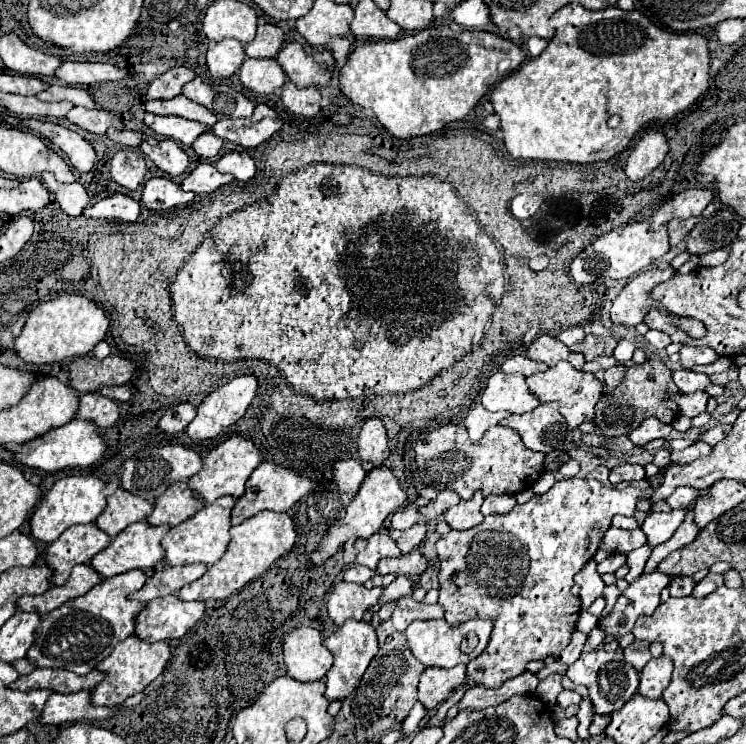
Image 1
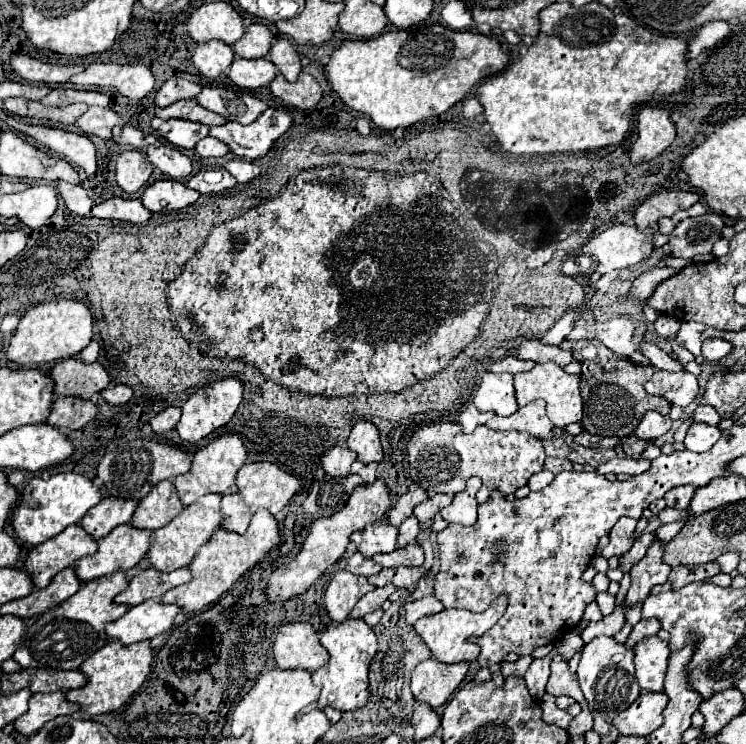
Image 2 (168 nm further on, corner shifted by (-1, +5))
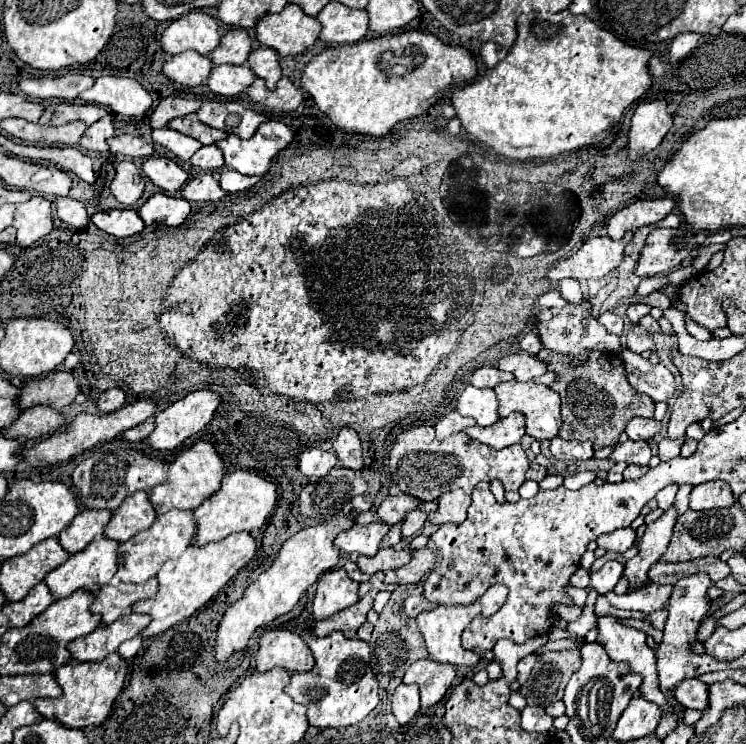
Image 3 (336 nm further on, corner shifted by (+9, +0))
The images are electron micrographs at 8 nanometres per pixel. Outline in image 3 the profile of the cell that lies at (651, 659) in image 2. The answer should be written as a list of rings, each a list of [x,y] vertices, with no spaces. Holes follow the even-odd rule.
[[[596,616],[596,628],[598,628],[598,638],[596,638],[596,642],[606,648],[606,652],[610,654],[612,660],[616,660],[616,662],[622,660],[622,662],[630,664],[630,668],[642,676],[644,682],[642,682],[640,692],[642,692],[642,696],[644,696],[646,700],[656,702],[658,706],[662,706],[662,710],[670,710],[670,706],[668,706],[664,694],[662,694],[660,688],[658,688],[656,654],[654,654],[654,650],[646,644],[646,634],[640,632],[640,630],[636,630],[636,628],[624,626],[624,624],[616,622],[616,620],[618,620],[618,618],[614,618],[614,616]]]

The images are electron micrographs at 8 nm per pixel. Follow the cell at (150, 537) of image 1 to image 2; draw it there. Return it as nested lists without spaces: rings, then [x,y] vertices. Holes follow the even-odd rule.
[[[130,523],[120,525],[98,541],[98,551],[94,555],[82,557],[74,563],[74,571],[80,581],[92,581],[116,571],[128,571],[148,555],[150,537],[152,531],[136,529]]]

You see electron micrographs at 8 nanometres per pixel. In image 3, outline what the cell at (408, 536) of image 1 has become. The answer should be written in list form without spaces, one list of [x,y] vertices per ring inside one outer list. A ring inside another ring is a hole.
[[[402,522],[394,524],[394,526],[388,530],[388,534],[382,538],[382,546],[396,546],[396,544],[400,544],[400,540],[402,540],[402,536],[400,536],[400,526],[402,526]]]

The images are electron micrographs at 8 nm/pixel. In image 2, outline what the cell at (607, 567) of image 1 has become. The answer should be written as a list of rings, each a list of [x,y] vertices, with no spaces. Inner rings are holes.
[[[622,517],[622,519],[618,519],[618,523],[612,527],[612,531],[610,531],[610,543],[608,543],[608,547],[604,547],[602,549],[602,555],[606,557],[606,559],[610,559],[610,557],[620,557],[622,553],[626,553],[630,547],[632,547],[632,543],[634,543],[634,539],[632,539],[632,531],[634,531],[634,527],[636,527],[636,523],[638,521],[634,521],[634,519],[630,519],[630,517]]]

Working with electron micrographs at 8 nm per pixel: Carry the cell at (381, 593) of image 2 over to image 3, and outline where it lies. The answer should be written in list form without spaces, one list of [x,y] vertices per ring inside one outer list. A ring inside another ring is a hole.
[[[370,590],[366,596],[362,596],[354,606],[348,606],[346,610],[326,618],[326,620],[318,620],[314,622],[314,636],[322,638],[328,636],[334,630],[340,630],[346,638],[356,638],[358,628],[366,622],[366,614],[372,608],[374,596],[378,590]]]

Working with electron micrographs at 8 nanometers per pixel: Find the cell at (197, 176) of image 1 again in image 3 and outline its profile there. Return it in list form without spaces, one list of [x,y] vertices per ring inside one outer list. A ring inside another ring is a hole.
[[[202,174],[196,176],[192,182],[186,184],[184,188],[184,198],[188,202],[196,200],[196,202],[206,202],[206,200],[222,200],[228,192],[224,192],[218,184],[218,180],[214,180],[212,174]]]

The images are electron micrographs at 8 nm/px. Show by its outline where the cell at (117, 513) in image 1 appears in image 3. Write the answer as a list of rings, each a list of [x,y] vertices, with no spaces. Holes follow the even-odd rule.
[[[82,510],[60,534],[58,542],[68,554],[84,550],[94,538],[104,534],[104,528],[110,520],[110,510]]]

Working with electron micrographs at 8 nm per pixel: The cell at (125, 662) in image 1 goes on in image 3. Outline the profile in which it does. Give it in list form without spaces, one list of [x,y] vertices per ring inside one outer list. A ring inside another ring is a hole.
[[[114,652],[108,654],[102,662],[68,662],[60,666],[54,674],[56,682],[62,688],[62,696],[48,700],[48,698],[36,698],[34,708],[42,718],[54,720],[66,728],[86,728],[86,726],[98,726],[106,720],[106,716],[112,710],[112,704],[116,696],[124,688],[126,680],[126,662]]]

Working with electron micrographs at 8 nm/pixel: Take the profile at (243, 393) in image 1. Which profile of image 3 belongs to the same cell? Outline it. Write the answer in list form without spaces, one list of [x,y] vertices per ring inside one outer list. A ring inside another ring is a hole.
[[[210,390],[186,394],[154,416],[156,428],[144,442],[148,442],[152,450],[174,450],[212,420],[218,404],[220,396]]]

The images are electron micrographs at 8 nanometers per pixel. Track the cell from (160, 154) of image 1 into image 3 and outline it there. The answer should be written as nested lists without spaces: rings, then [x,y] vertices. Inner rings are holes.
[[[156,156],[146,158],[142,170],[152,180],[154,186],[166,192],[178,192],[188,178],[188,174],[174,160],[168,158],[156,158]]]

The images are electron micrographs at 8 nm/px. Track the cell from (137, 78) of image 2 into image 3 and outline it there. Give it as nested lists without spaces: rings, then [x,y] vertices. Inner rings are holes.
[[[102,76],[96,84],[80,94],[82,104],[108,106],[120,116],[142,116],[152,108],[150,94],[132,78]]]

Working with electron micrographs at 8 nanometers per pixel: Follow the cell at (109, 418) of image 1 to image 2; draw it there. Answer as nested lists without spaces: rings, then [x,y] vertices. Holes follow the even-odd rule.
[[[56,397],[46,423],[68,429],[82,429],[98,415],[98,405],[82,397]]]

